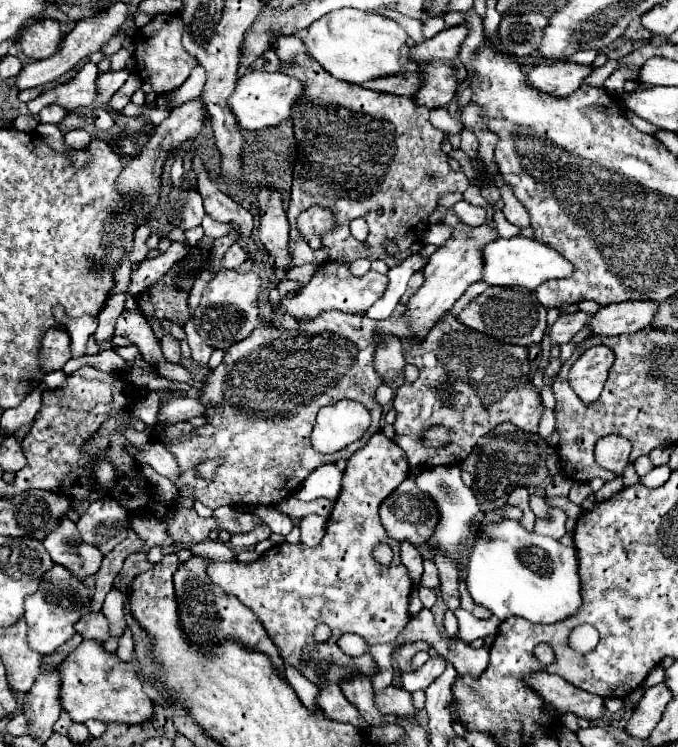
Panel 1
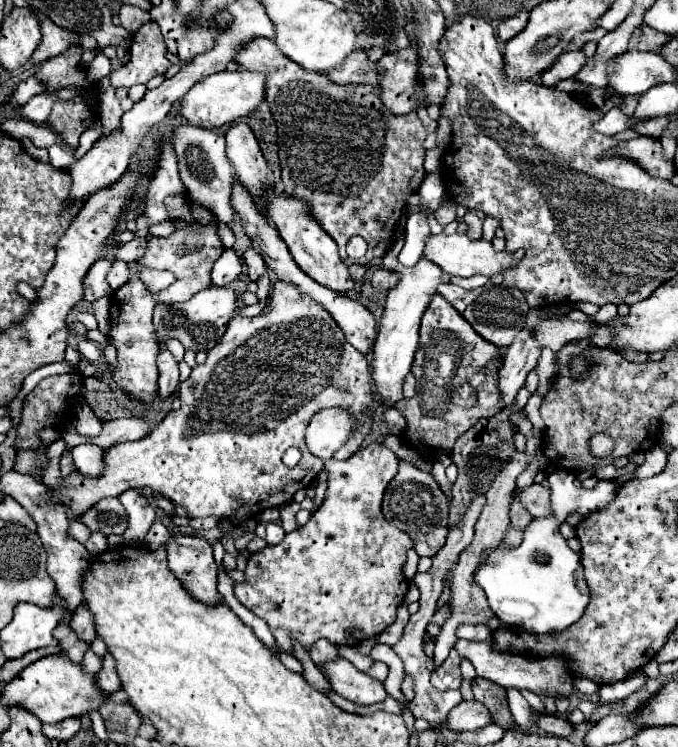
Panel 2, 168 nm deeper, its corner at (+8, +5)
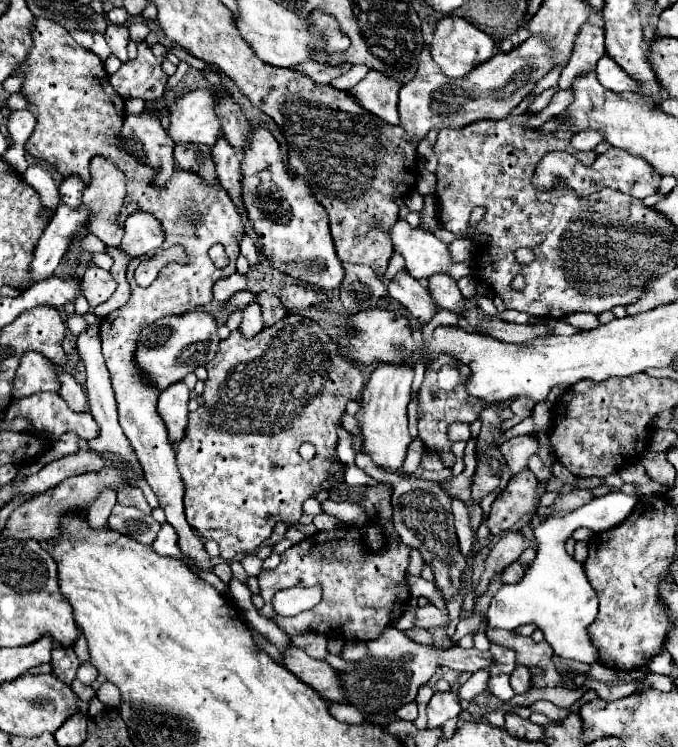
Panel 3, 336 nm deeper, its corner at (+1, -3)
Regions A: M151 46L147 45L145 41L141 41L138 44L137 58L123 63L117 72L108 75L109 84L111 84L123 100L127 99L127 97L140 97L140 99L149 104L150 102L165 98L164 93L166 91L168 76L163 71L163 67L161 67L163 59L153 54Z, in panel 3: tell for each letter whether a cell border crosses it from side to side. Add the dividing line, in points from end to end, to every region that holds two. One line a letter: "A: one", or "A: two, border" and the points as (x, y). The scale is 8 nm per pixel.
A: one

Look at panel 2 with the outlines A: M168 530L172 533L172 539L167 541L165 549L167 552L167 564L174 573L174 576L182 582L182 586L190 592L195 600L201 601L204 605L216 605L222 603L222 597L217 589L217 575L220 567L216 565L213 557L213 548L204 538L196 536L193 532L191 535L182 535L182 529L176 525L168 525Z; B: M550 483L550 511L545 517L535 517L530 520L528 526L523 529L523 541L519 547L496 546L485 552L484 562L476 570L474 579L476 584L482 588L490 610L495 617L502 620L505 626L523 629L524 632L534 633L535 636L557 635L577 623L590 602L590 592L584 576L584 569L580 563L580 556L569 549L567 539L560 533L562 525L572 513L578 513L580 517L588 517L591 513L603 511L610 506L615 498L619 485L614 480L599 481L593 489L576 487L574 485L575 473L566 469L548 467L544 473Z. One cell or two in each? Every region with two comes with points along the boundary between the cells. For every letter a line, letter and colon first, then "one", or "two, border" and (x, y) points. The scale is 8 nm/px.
A: one
B: one

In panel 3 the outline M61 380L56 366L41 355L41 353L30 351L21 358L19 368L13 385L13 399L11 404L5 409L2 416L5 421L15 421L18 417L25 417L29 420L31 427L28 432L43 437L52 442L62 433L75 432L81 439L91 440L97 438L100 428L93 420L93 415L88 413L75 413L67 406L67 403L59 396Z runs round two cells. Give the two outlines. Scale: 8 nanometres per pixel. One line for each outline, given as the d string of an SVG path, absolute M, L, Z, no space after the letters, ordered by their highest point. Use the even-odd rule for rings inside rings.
M30 351L21 358L14 379L14 398L34 395L34 393L51 392L58 393L61 389L61 380L56 366L41 355Z
M40 392L34 393L34 395L22 396L22 398L13 398L11 404L5 409L2 418L5 421L15 421L18 417L25 417L29 420L31 427L29 427L28 432L34 432L34 434L43 437L48 442L52 442L62 433L71 431L85 440L97 438L100 432L99 425L93 420L93 415L90 412L75 413L58 393Z

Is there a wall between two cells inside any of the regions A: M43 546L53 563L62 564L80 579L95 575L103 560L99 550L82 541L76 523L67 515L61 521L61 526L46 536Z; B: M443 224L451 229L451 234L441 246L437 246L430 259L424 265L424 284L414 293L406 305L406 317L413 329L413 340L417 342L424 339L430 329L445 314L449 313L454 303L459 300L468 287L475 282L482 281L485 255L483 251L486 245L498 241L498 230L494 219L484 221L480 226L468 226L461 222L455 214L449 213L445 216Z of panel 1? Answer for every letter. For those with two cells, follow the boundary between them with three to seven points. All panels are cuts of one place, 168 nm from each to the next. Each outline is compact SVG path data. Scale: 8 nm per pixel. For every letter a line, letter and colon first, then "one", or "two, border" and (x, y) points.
A: one
B: one

